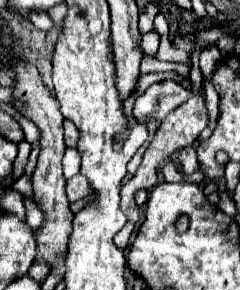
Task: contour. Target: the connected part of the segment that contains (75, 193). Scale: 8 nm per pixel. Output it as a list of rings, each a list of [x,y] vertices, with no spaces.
[[[76,175],[72,179],[66,181],[66,193],[68,193],[68,201],[74,203],[78,199],[84,199],[84,197],[90,197],[90,185],[88,181],[82,177],[82,175]]]

